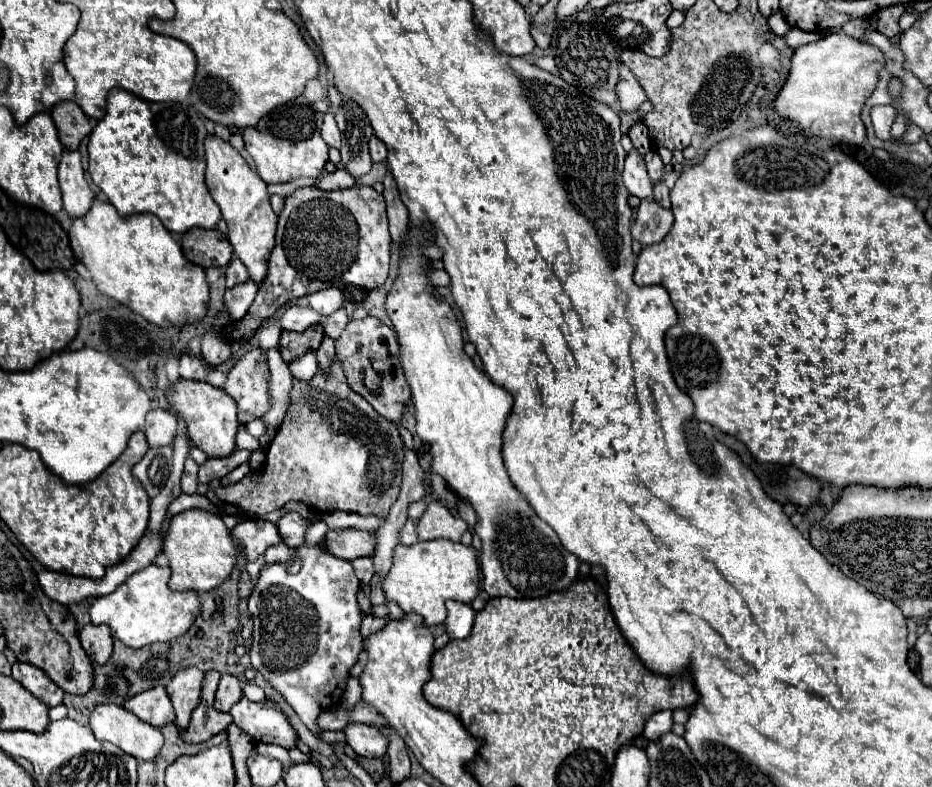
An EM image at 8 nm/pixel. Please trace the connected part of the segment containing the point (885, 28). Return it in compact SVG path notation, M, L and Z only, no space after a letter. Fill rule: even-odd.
M889 6L879 10L879 22L877 22L877 30L889 38L893 38L895 34L901 32L899 28L899 18L905 12L905 6Z

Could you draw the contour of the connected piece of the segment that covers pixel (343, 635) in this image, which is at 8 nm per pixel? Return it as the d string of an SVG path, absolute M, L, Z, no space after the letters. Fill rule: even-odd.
M321 546L297 548L295 562L299 562L297 572L287 572L291 564L267 564L249 596L253 618L251 664L285 696L303 724L319 736L319 714L343 700L349 670L363 650L357 604L359 580L351 562L335 558Z

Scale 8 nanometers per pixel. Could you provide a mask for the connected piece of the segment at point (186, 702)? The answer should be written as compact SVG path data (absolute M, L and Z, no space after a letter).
M185 668L177 676L173 676L171 684L167 684L167 694L177 714L177 728L187 728L191 714L201 698L203 676L205 674L199 668Z

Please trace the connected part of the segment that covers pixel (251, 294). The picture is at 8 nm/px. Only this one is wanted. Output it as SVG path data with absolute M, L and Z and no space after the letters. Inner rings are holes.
M247 280L247 284L237 284L235 288L225 292L225 310L233 322L241 320L247 314L249 306L257 294L257 288L259 286L253 280Z

